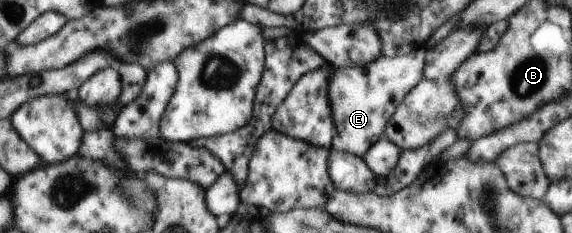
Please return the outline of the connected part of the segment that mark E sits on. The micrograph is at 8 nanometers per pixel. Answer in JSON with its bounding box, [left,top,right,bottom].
[328,48,427,157]

